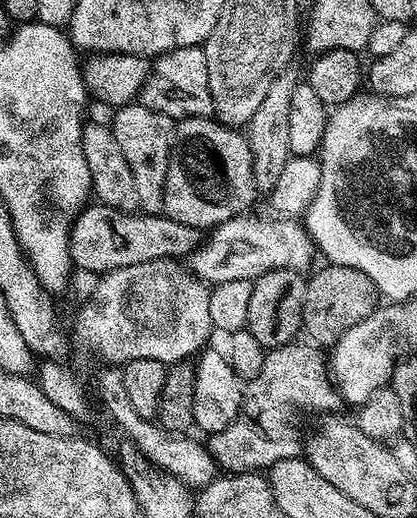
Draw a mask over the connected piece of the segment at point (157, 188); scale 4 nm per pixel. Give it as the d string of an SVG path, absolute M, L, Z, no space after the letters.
M133 102L124 104L121 108L111 113L110 127L114 138L118 138L118 147L122 154L126 154L126 163L130 165L130 171L134 174L134 186L138 186L138 200L140 208L149 216L158 216L164 210L164 183L166 182L166 170L172 153L174 139L174 121L160 112L150 110L145 104Z

